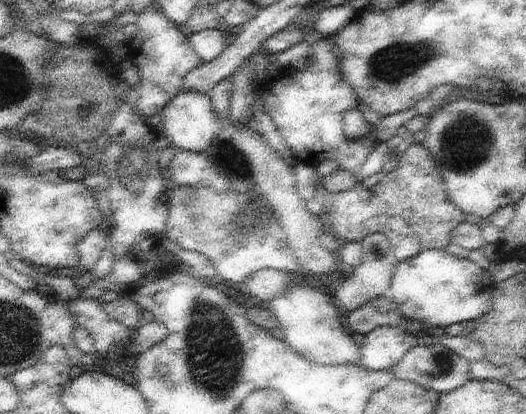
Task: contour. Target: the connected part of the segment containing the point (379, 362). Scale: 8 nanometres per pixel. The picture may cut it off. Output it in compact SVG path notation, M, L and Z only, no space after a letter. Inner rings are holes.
M380 326L371 330L365 335L364 342L361 347L361 362L365 367L373 371L392 371L395 366L403 360L407 350L413 348L415 336L409 333L408 330L403 330L400 326Z

